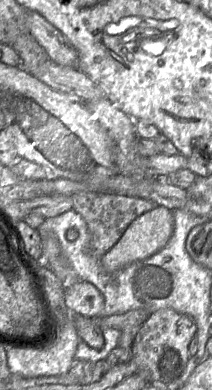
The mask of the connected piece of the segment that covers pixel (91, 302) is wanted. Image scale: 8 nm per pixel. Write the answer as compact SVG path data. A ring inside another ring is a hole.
M79 281L64 290L65 306L71 313L97 317L104 307L102 293L91 283Z

